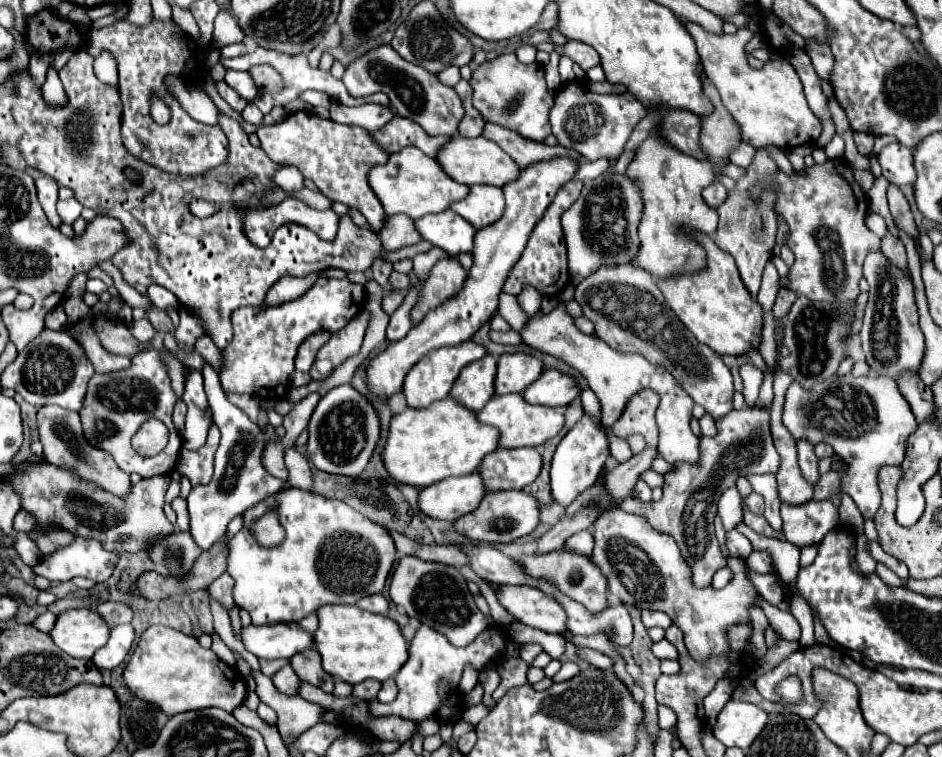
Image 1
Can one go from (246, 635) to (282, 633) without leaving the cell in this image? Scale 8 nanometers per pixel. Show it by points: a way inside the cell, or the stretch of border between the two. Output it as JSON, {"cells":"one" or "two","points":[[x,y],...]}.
{"cells":"one","points":[[264,634]]}

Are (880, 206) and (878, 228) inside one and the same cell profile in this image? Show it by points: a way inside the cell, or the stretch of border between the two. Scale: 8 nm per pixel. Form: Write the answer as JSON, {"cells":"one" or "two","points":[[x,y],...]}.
{"cells":"two","points":[[870,210],[873,212],[877,212],[877,214],[880,214],[884,218],[887,224],[887,228],[889,229],[889,233]]}

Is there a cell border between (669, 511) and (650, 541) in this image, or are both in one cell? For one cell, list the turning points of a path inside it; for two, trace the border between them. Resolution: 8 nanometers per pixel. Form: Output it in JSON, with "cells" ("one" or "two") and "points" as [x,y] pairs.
{"cells":"two","points":[[635,514],[645,516],[650,521],[651,527],[663,532],[665,535],[670,535],[675,540],[675,543],[678,543],[679,548]]}

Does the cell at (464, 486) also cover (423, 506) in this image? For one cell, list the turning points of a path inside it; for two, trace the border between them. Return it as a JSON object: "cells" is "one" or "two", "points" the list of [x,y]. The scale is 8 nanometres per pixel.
{"cells":"one","points":[[445,501]]}

